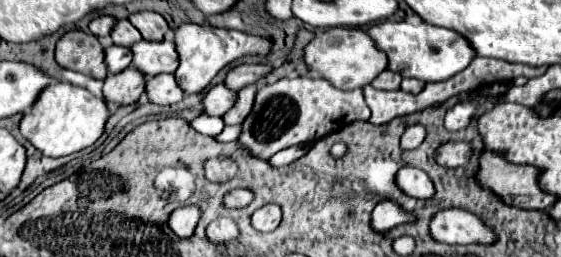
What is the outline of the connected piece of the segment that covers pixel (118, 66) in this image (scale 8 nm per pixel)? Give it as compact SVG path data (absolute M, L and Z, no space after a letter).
M109 46L109 48L105 48L105 62L107 62L109 72L113 72L113 74L125 70L131 64L131 60L133 60L131 48L125 48L125 46Z

